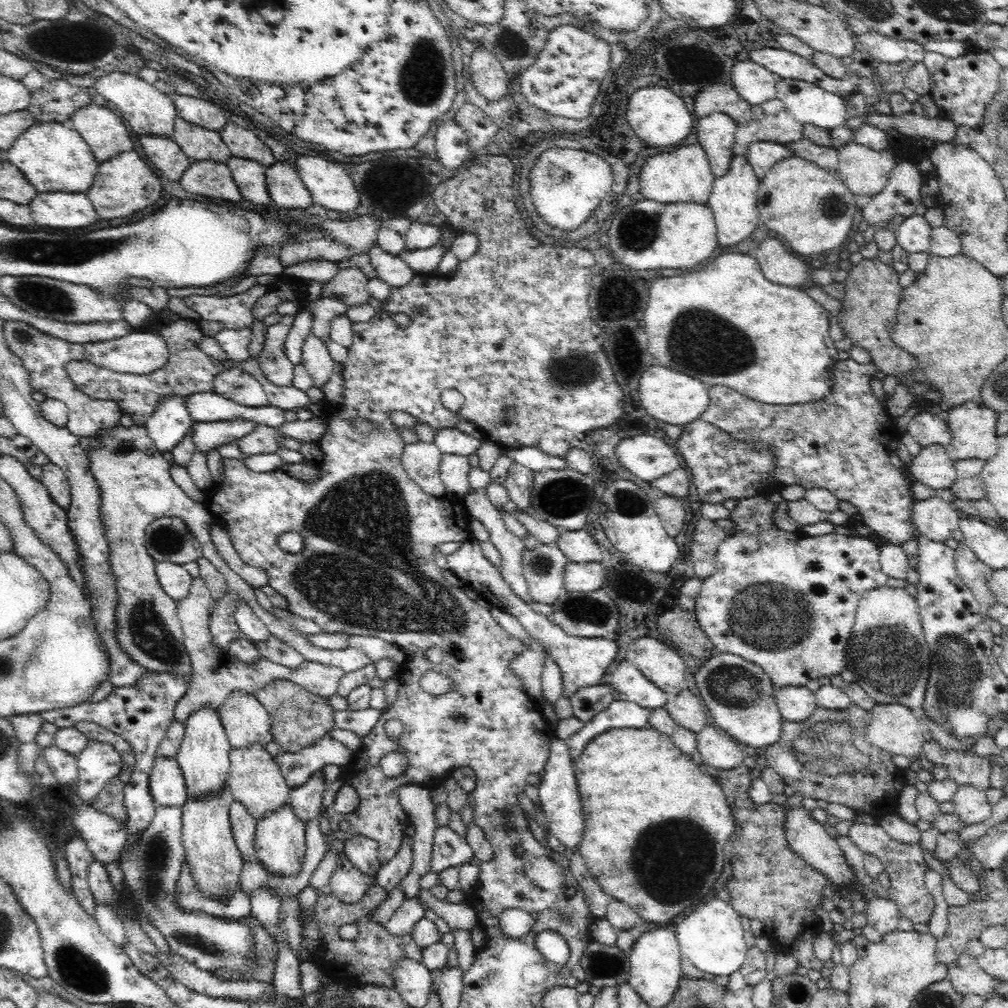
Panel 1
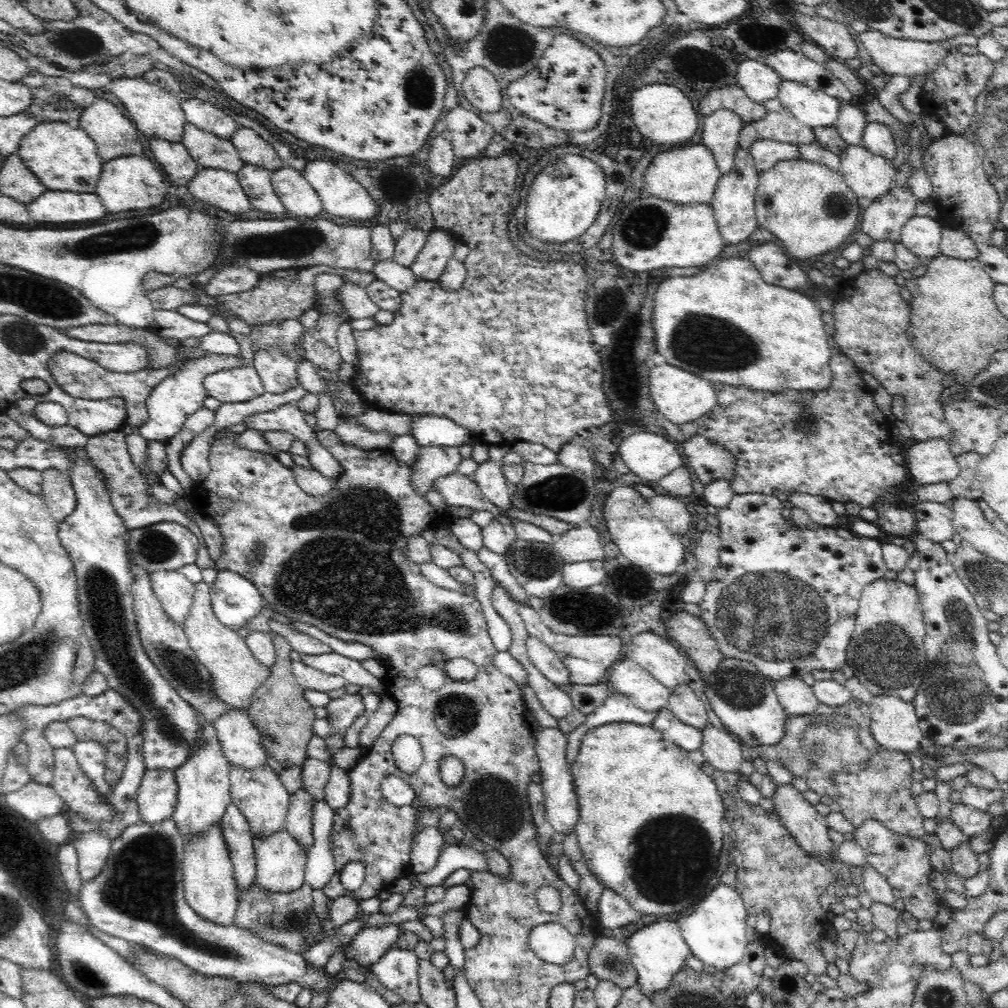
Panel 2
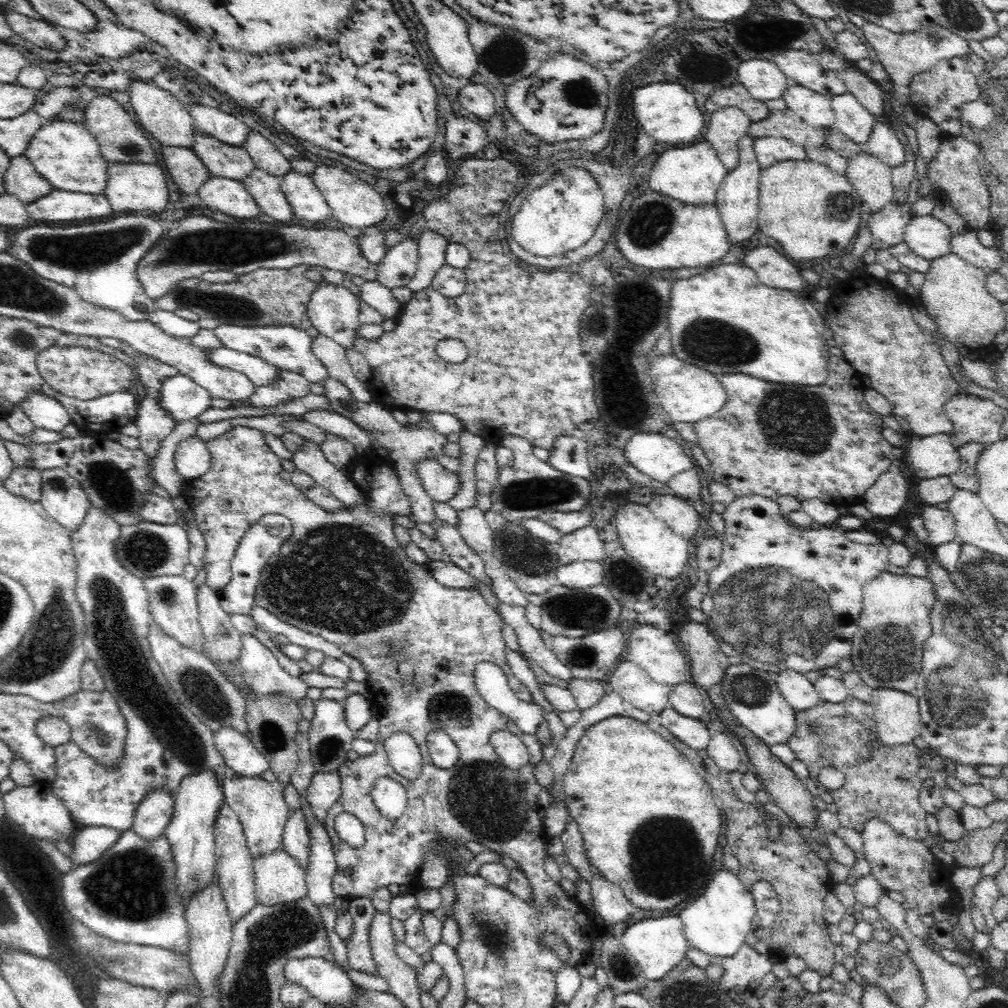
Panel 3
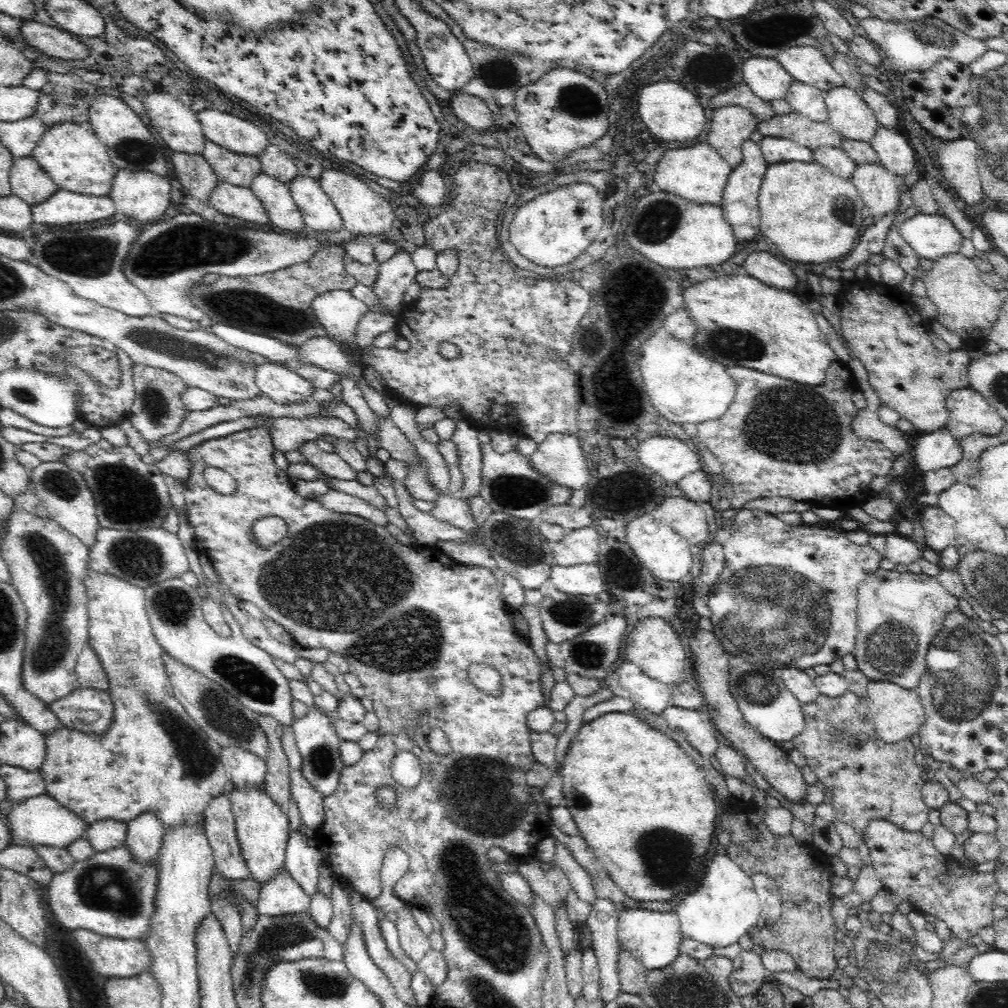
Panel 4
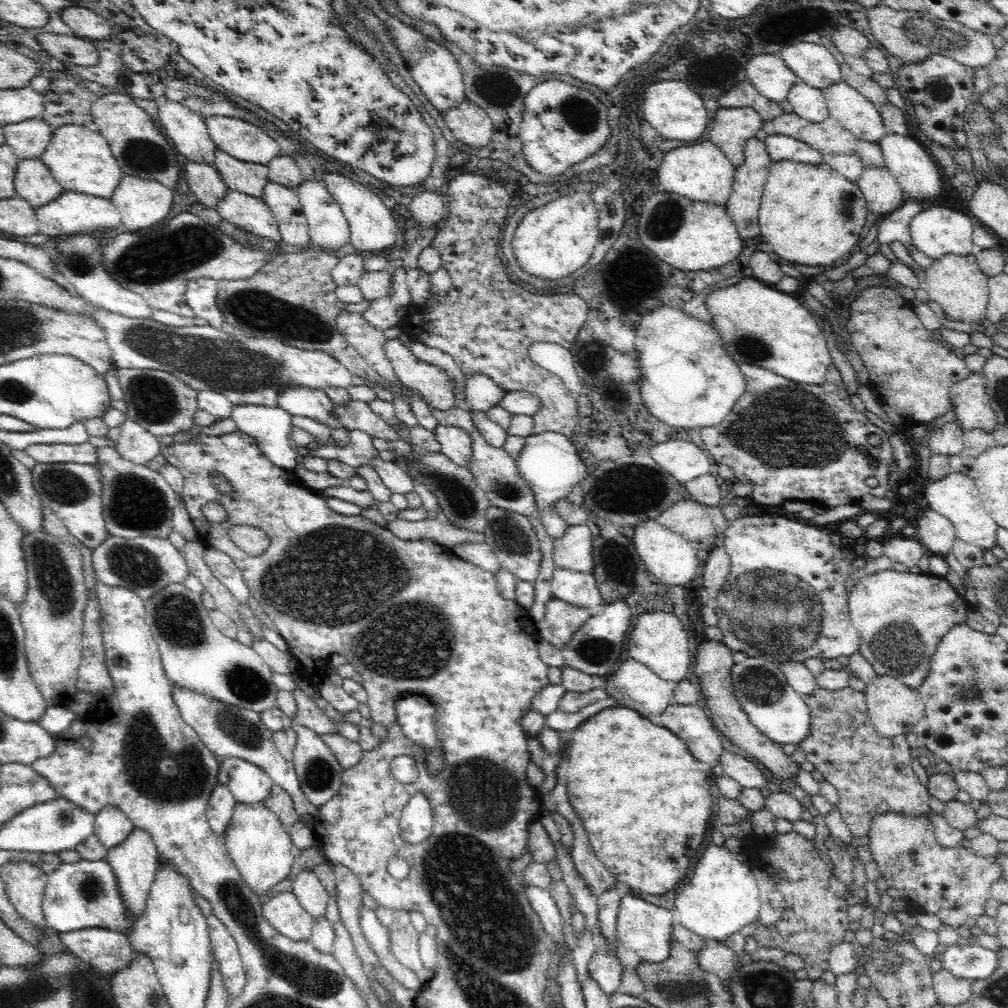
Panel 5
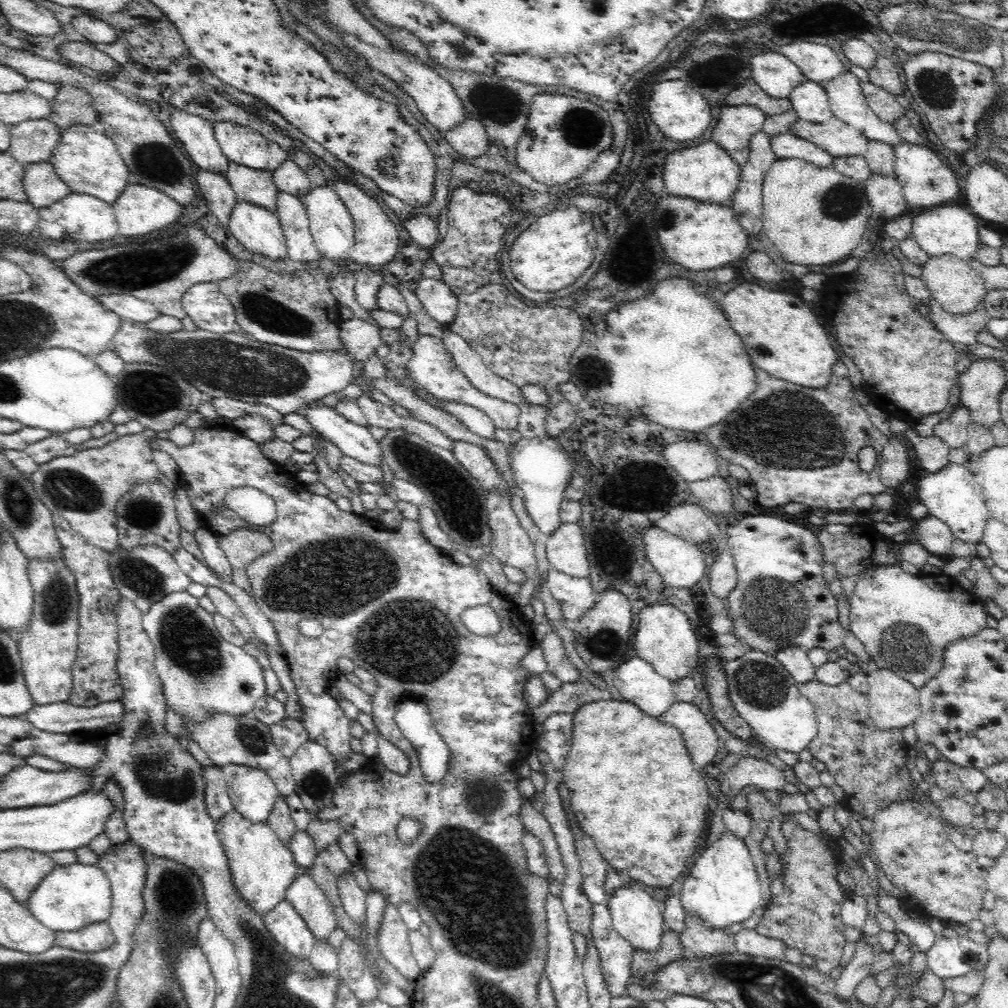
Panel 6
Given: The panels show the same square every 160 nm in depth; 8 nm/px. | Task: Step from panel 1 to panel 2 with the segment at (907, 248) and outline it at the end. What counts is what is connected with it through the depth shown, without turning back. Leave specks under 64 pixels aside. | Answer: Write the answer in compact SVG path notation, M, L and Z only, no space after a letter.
M914 216L902 228L901 242L916 257L929 261L937 258L942 252L942 230L943 227L936 219Z

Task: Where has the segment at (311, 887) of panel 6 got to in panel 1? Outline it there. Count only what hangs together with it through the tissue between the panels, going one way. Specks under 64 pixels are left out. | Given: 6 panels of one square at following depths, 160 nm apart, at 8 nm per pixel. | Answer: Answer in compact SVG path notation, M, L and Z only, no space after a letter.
M316 771L302 786L289 792L289 804L295 816L304 823L304 828L308 822L319 820L322 812L322 792L326 787L322 771Z

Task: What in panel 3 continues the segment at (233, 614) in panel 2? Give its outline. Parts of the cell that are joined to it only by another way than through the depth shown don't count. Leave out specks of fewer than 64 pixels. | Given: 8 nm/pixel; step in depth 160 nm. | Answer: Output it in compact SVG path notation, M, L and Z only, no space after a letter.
M281 514L264 515L246 530L231 560L230 582L220 592L220 607L228 614L250 615L250 610L254 606L254 590L256 590L260 570L280 545L290 538L292 531L291 520Z

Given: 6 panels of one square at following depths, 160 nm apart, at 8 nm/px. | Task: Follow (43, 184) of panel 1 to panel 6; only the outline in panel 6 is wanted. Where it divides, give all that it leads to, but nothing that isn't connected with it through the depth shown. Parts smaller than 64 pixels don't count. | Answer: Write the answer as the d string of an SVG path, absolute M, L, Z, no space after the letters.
M98 121L90 126L76 124L61 130L61 139L49 162L56 174L76 194L88 194L113 205L129 186L129 170L118 154L115 142L106 134L107 127Z

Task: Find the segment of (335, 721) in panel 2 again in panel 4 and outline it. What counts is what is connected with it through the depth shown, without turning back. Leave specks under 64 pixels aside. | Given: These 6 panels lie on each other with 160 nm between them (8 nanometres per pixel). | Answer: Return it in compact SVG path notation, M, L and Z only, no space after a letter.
M315 706L310 708L309 712L300 720L293 720L290 724L295 735L295 744L301 756L302 764L300 771L304 779L314 787L316 792L322 795L322 798L330 796L336 792L339 785L339 778L342 768L342 759L339 754L339 739L334 733L331 718L319 712Z

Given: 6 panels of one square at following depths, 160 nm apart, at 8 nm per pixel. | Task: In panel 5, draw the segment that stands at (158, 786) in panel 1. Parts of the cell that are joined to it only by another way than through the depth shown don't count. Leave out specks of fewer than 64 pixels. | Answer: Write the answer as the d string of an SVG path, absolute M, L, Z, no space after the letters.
M135 828L132 834L129 834L128 838L124 839L124 842L118 844L117 847L107 850L104 861L110 865L110 869L114 873L118 893L120 893L120 899L124 903L124 909L126 909L126 915L128 915L128 921L130 921L130 926L126 928L126 932L122 932L129 940L133 924L137 923L137 920L146 910L148 893L150 892L160 864L156 845L152 843L152 839L150 839L146 831Z

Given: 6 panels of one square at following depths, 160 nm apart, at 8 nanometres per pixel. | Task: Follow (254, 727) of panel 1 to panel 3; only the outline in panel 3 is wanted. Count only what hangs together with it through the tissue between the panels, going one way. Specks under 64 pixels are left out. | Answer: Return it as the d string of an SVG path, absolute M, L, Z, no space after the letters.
M218 730L213 734L215 746L227 764L234 770L235 776L252 778L258 777L268 770L268 761L264 758L251 741L236 730Z

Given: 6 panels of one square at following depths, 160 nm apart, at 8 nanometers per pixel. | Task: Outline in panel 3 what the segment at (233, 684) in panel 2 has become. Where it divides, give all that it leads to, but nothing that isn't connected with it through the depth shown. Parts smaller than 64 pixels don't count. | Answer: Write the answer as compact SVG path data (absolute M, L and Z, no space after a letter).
M204 584L197 588L199 623L211 660L236 660L240 650L240 632L230 623L229 614L220 607L220 594Z

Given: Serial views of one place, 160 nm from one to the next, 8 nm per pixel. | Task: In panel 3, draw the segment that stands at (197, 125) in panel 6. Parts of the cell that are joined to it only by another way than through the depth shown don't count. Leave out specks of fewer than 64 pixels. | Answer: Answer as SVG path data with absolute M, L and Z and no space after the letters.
M133 82L129 86L130 102L138 115L141 128L148 130L163 147L180 147L193 150L195 122L190 111L167 90L151 82Z

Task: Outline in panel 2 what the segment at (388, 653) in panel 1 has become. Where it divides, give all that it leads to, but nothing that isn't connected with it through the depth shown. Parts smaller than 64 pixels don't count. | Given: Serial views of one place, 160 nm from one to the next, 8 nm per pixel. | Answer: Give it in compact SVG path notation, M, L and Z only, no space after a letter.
M292 622L292 624L301 632L311 635L312 637L320 640L320 642L328 645L328 647L330 647L331 651L334 651L334 653L338 653L358 662L374 656L373 651L365 644L338 640L338 638L334 638L334 636L330 636L329 634L326 634L326 632L322 632L322 630L316 628L316 626L304 624L304 622Z

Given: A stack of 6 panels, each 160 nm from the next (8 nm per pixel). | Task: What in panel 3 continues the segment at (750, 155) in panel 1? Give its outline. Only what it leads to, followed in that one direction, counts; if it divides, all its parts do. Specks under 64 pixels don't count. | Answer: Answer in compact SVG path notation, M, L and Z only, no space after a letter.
M762 137L753 142L753 147L762 169L784 161L807 159L807 148L787 138Z

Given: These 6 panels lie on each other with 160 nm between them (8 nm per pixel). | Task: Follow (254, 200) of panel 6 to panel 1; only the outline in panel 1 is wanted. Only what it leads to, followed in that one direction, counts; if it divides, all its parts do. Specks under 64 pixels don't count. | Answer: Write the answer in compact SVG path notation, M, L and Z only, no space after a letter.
M180 117L175 120L174 132L170 139L180 145L192 162L211 160L227 164L233 157L220 133L196 126Z

